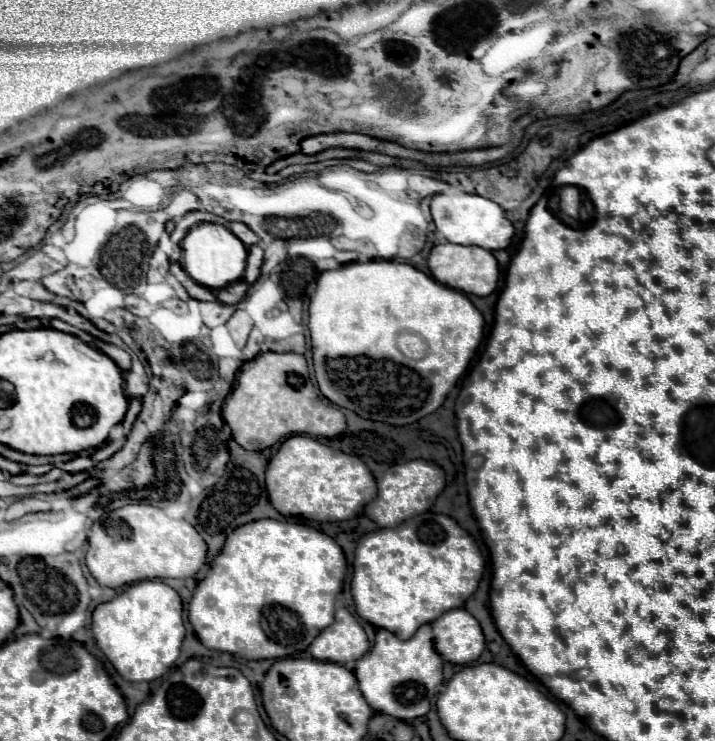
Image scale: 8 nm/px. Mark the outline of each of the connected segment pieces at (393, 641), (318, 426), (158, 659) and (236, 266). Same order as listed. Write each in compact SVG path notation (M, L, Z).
M420 626L410 640L400 640L388 630L378 630L372 650L356 662L354 676L358 678L362 696L374 711L390 714L404 722L424 716L430 710L436 686L444 680L442 658L432 646L430 626Z
M266 352L242 364L236 384L222 404L222 418L244 450L264 450L292 434L336 438L346 430L344 414L328 406L314 390L302 354Z
M142 580L130 584L116 598L94 608L92 632L96 646L124 680L156 680L176 662L180 654L180 644L184 640L182 600L176 590L160 580Z
M196 224L190 228L186 238L180 242L182 248L182 268L202 286L210 290L220 290L228 286L230 282L236 282L244 274L246 266L246 256L248 250L246 246L222 224Z

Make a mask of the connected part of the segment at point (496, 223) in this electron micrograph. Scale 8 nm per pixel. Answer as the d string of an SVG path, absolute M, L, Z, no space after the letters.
M450 192L450 194L436 194L430 202L430 212L438 232L452 244L476 244L484 250L502 250L510 244L514 234L514 226L506 220L504 210L482 196L466 194L466 192Z

